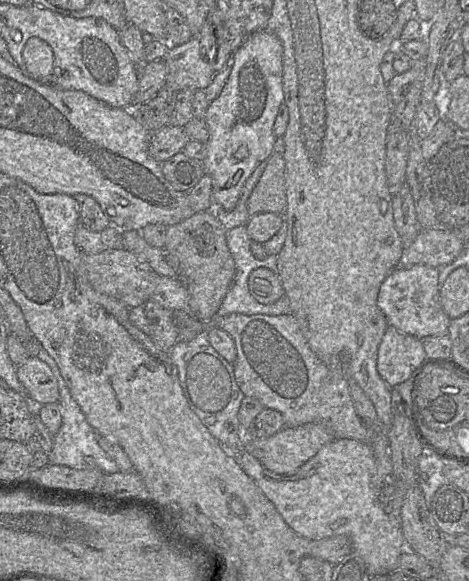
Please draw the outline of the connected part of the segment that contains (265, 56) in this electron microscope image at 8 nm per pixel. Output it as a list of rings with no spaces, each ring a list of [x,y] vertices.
[[[266,30],[253,33],[232,55],[231,72],[220,93],[206,111],[205,121],[209,128],[209,140],[206,143],[207,156],[203,161],[205,175],[212,179],[213,206],[232,211],[240,196],[246,180],[255,168],[274,153],[276,136],[273,125],[281,104],[284,102],[282,83],[283,48],[277,36]]]

